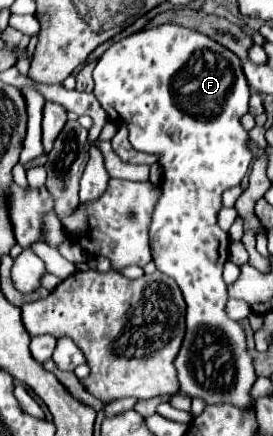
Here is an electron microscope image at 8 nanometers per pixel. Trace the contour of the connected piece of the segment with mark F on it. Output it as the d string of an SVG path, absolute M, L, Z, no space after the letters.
M168 23L142 29L116 41L98 59L94 83L94 95L110 121L122 123L130 131L132 147L156 155L164 167L164 179L160 183L162 193L152 211L148 235L158 271L170 275L178 283L186 301L186 335L176 355L180 391L190 399L202 399L206 405L228 403L242 409L254 409L254 399L250 395L256 381L254 359L248 353L244 329L226 315L228 291L222 279L222 267L228 261L230 239L228 233L216 225L216 215L222 207L220 195L244 179L252 161L248 133L240 127L240 117L248 111L250 97L242 61L214 39L188 27Z

